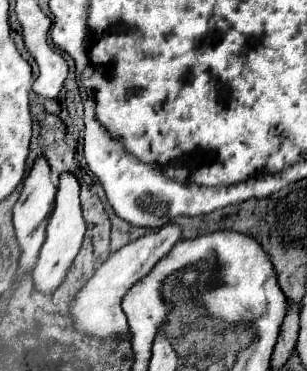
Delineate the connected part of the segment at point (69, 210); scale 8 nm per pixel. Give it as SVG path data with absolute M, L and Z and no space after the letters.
M64 172L60 176L60 184L58 184L56 206L54 206L54 212L52 212L48 228L46 228L46 242L40 250L38 264L32 272L32 282L34 282L34 288L38 292L52 294L64 282L68 268L72 266L72 260L80 252L84 232L86 232L86 222L82 218L82 208L80 208L80 186L78 186L78 180L72 174Z

